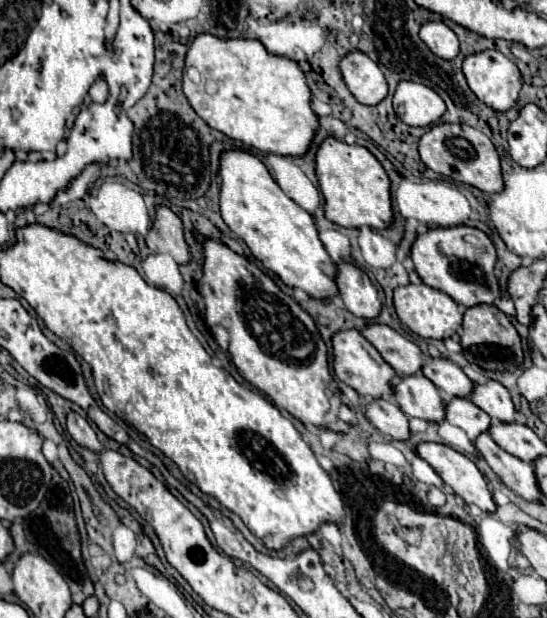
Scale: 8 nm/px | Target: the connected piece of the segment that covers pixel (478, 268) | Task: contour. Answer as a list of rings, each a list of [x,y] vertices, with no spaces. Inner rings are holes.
[[[470,226],[430,228],[428,232],[416,236],[410,248],[410,258],[414,262],[414,270],[418,272],[420,280],[430,288],[448,294],[456,304],[470,308],[476,304],[494,304],[494,300],[500,298],[500,286],[494,276],[496,250],[490,238],[478,228]],[[468,234],[476,236],[482,242],[482,250],[464,240],[464,236]]]

